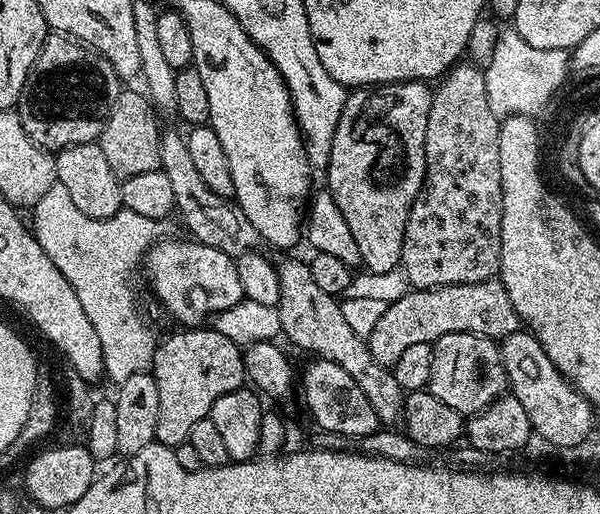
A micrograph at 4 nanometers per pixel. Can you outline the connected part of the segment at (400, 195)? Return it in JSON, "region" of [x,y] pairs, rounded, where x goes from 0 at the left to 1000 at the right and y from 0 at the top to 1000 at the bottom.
{"region":[[[657,158],[650,165],[597,169],[578,187],[573,216],[560,239],[553,294],[540,325],[542,366],[553,387],[560,387],[560,403],[567,403],[587,459],[593,463],[612,533],[665,521],[680,418],[710,346],[707,263],[713,255],[713,216],[722,191],[718,167],[707,158]]]}

